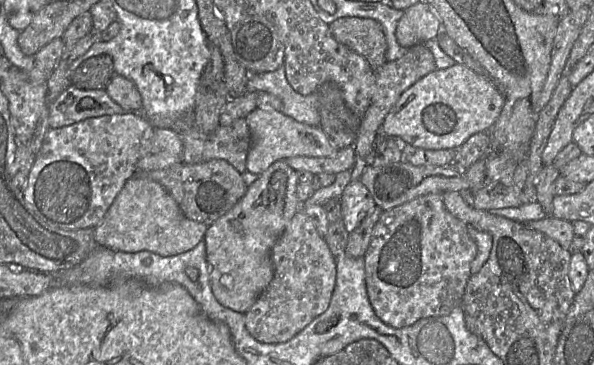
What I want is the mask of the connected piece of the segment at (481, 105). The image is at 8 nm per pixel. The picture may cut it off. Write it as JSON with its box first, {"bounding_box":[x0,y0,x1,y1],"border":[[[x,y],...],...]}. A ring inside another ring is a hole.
{"bounding_box":[381,63,505,150],"border":[[[455,63],[445,69],[435,69],[405,90],[381,125],[382,135],[399,139],[417,148],[427,150],[458,149],[473,134],[490,131],[499,117],[505,97],[491,79],[469,67]]]}

